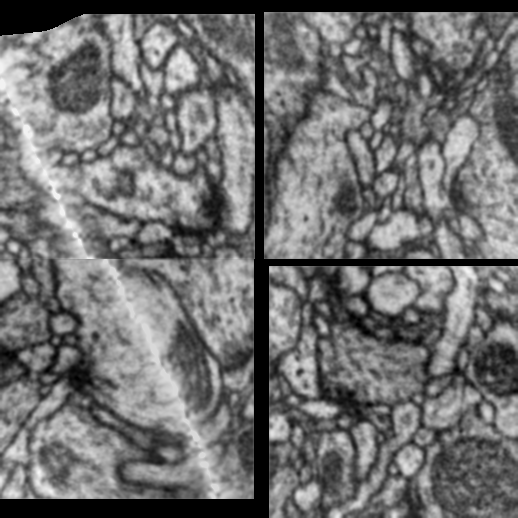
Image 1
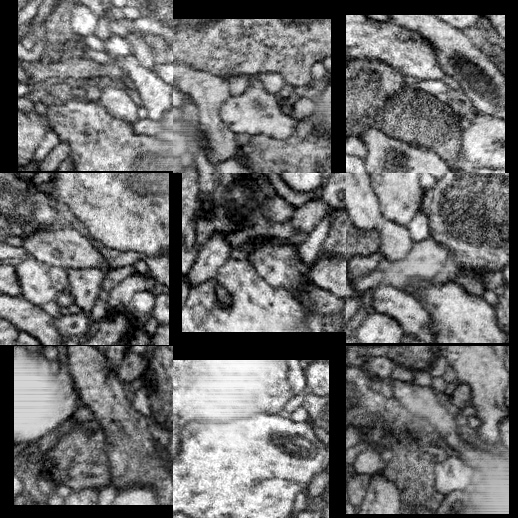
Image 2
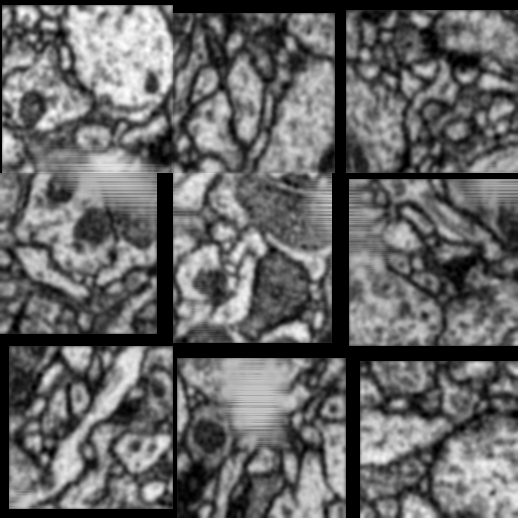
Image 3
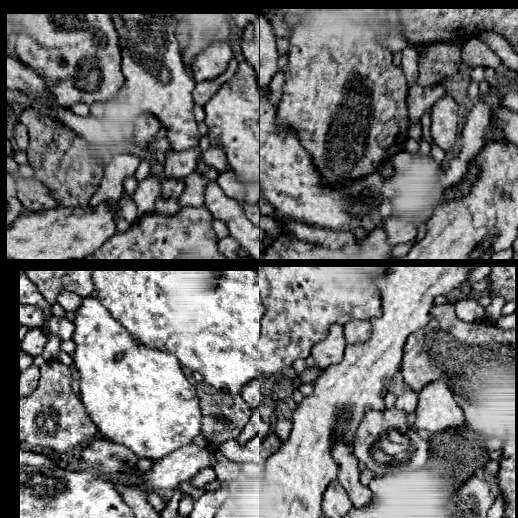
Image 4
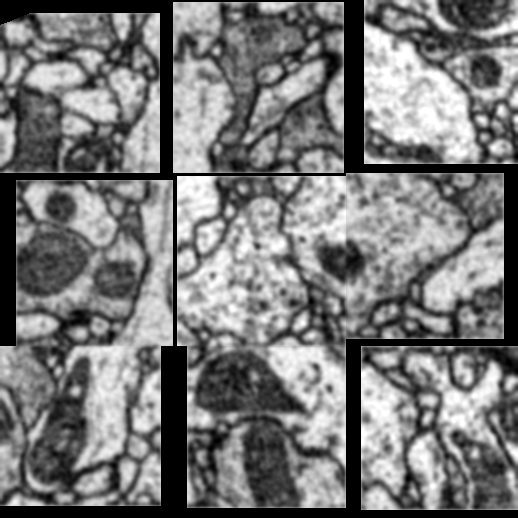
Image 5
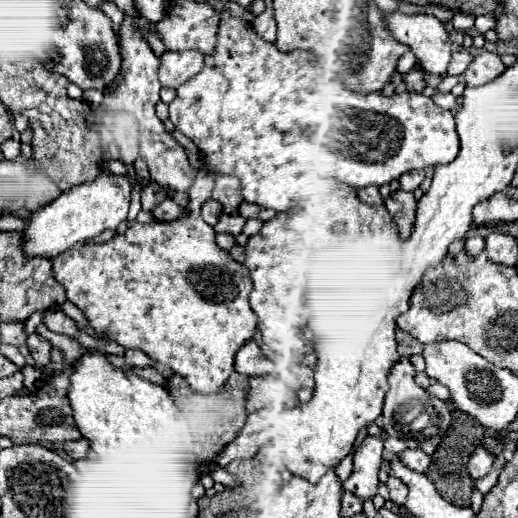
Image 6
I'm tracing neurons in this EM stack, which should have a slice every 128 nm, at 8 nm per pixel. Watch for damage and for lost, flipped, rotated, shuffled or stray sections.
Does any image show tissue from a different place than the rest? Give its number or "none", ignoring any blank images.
none

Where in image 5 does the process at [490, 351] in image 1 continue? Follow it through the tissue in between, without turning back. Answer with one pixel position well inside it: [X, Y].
[73, 124]

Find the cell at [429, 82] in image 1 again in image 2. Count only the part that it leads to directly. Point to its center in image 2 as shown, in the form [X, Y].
[157, 97]

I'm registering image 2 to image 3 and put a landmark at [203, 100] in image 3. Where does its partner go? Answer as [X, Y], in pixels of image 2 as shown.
[28, 278]

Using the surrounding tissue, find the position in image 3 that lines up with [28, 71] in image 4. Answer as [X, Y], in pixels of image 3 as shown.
[32, 248]

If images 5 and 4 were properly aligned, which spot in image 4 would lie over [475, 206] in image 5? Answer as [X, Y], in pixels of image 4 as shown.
[77, 279]

